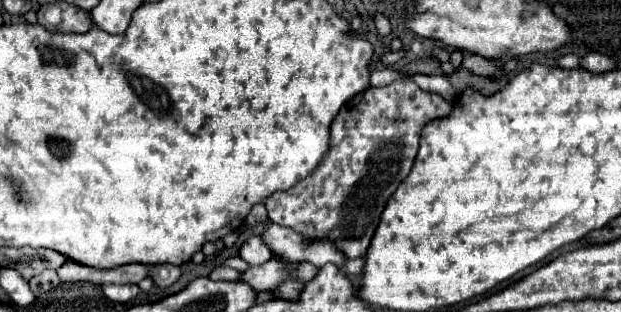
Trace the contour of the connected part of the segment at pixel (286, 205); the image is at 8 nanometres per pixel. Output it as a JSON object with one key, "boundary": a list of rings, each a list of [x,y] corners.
{"boundary":[[[409,77],[385,87],[369,87],[355,95],[331,123],[329,149],[315,173],[265,201],[271,223],[291,227],[309,237],[327,235],[335,239],[347,259],[363,257],[389,197],[413,167],[423,125],[451,115],[451,109],[453,103],[419,89]]]}

